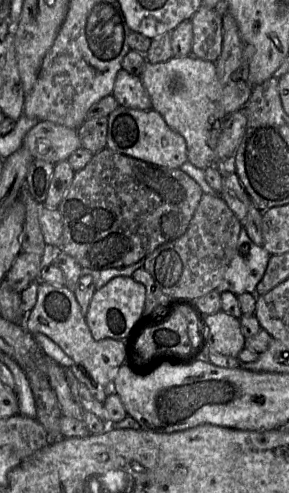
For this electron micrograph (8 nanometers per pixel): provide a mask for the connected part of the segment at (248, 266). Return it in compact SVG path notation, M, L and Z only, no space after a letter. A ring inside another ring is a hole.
M242 226L235 253L231 259L222 281L215 289L219 294L230 291L235 295L255 293L257 284L262 279L271 254L263 247L256 245L249 238ZM249 245L247 256L241 254L241 247Z

